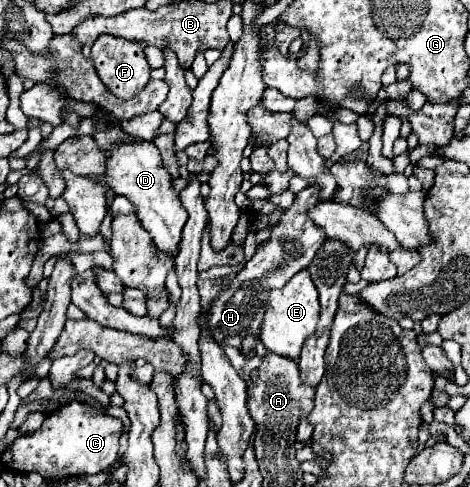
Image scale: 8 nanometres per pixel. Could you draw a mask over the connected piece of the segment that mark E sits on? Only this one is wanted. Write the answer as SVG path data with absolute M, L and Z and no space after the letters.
M307 271L295 273L281 289L269 291L269 297L265 301L265 315L259 331L261 343L267 347L267 351L297 359L305 337L313 335L313 329L317 325L317 311L319 311L319 301L317 301L317 289L313 285L313 279L309 277Z

